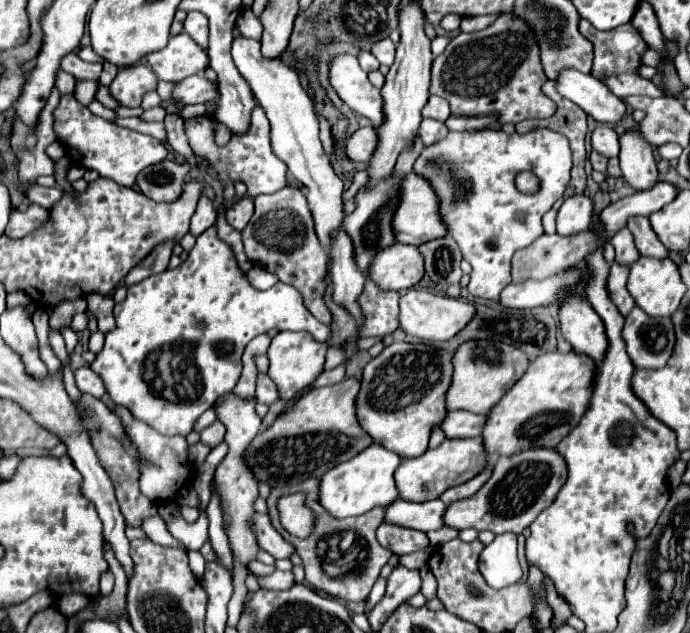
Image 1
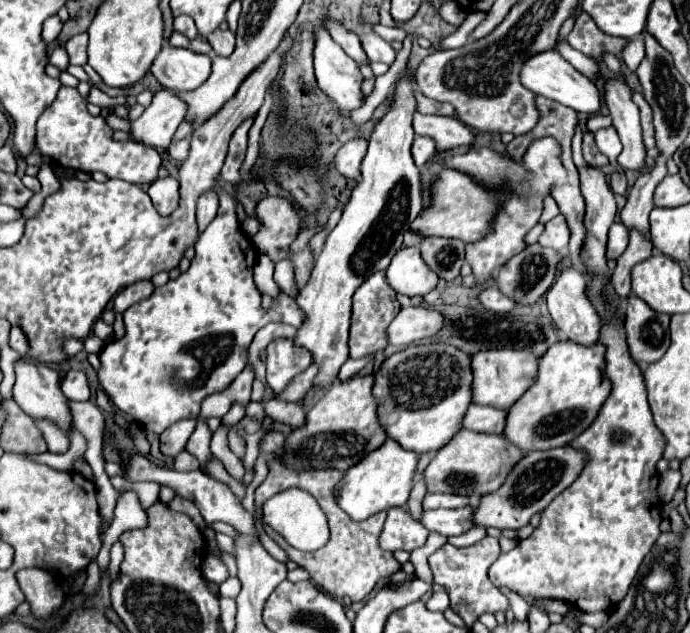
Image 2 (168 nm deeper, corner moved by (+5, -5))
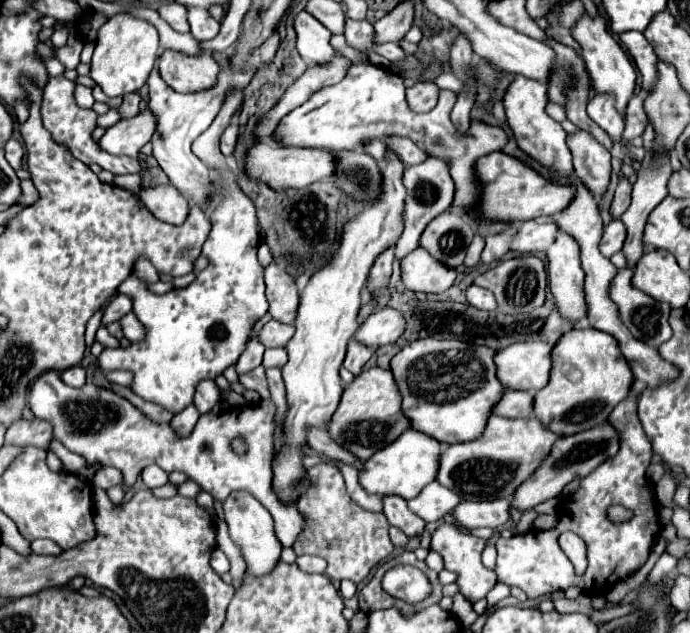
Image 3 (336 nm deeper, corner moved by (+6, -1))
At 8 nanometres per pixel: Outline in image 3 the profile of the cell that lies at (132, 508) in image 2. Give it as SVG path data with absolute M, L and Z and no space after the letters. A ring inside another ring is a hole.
M44 372L38 380L34 380L34 384L30 384L30 408L36 418L52 424L52 434L58 442L86 460L86 466L80 472L74 472L74 476L82 481L92 481L96 473L93 466L99 462L103 467L118 468L126 486L132 486L146 466L158 464L162 468L170 468L170 472L178 470L188 474L188 478L220 502L224 502L234 490L254 494L272 514L276 536L282 546L292 546L298 532L302 532L302 514L296 512L296 504L284 506L272 494L272 452L276 426L276 406L272 400L234 406L232 410L224 410L220 414L206 412L198 418L188 436L178 436L170 424L152 422L132 402L112 390L100 388L94 382L72 388L60 380L58 372ZM238 436L244 438L248 446L248 452L242 456L234 454L230 448L230 442Z

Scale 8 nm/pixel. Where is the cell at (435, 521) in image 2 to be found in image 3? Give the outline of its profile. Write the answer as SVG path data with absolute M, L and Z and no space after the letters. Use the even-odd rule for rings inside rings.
M486 500L486 502L462 502L454 510L454 518L462 528L500 528L510 520L510 500Z

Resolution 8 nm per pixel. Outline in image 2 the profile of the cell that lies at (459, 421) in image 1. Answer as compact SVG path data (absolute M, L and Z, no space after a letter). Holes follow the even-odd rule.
M471 404L461 420L463 430L485 432L485 434L501 434L503 424L505 424L505 410L477 406L477 404Z

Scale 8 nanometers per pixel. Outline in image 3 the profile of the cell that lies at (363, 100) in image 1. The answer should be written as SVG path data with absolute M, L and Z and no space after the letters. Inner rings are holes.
M302 10L294 16L294 30L298 36L298 42L296 42L298 52L308 66L324 64L326 60L330 60L334 56L336 50L330 46L332 32L326 26L322 26L306 10Z

